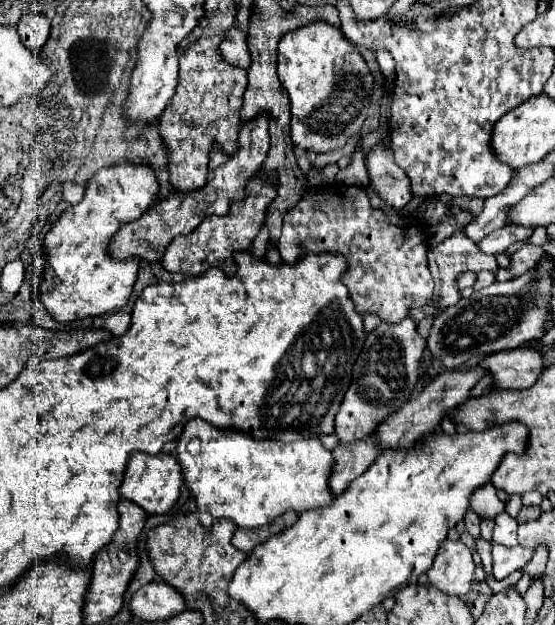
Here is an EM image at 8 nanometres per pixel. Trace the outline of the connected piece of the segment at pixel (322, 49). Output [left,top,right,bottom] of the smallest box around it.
[277,24,373,154]

